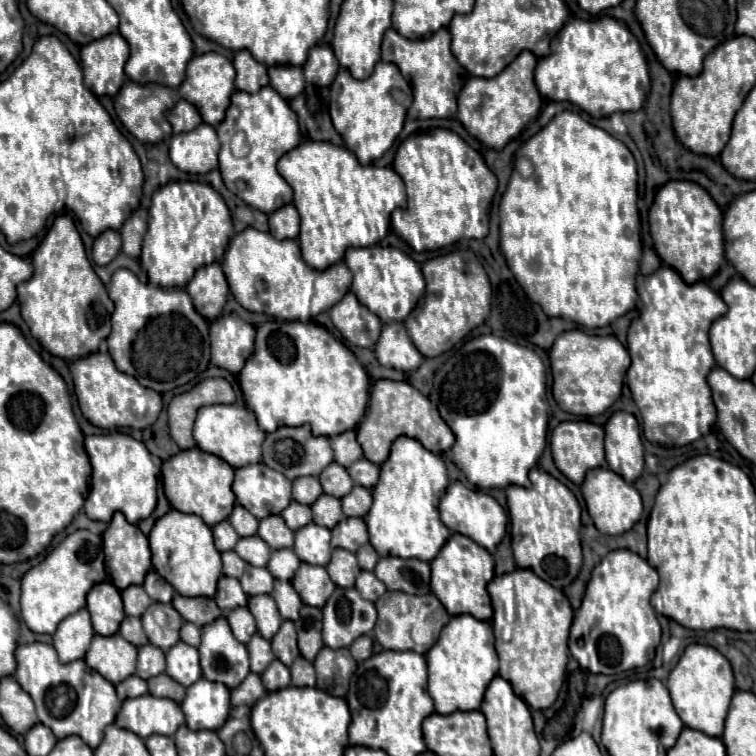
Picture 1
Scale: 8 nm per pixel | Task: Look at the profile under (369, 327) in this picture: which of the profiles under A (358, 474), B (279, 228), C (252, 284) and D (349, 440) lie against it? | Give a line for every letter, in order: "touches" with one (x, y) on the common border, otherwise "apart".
A: apart
B: apart
C: touches (337, 302)
D: apart

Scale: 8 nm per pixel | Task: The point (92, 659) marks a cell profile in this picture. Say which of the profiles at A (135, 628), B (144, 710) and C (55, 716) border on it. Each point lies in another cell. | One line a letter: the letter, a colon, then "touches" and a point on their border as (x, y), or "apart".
A: touches (127, 640)
B: apart
C: touches (98, 672)

